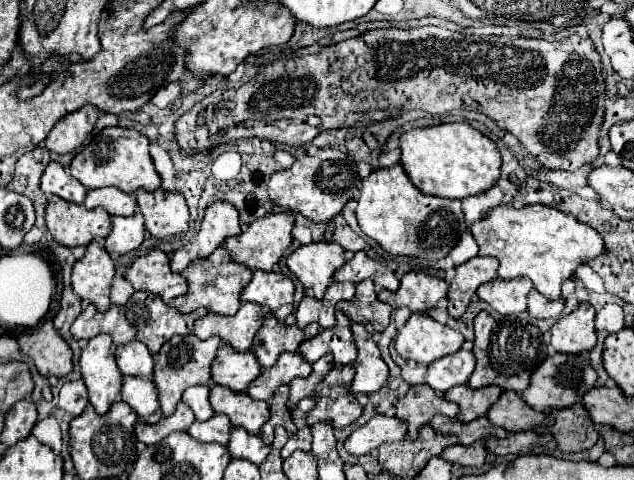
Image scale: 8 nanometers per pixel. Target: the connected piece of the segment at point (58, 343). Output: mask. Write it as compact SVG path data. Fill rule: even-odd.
M45 321L33 333L21 335L19 347L21 353L35 361L37 371L43 377L65 377L73 371L73 351L59 335L59 331L55 331L53 321Z

